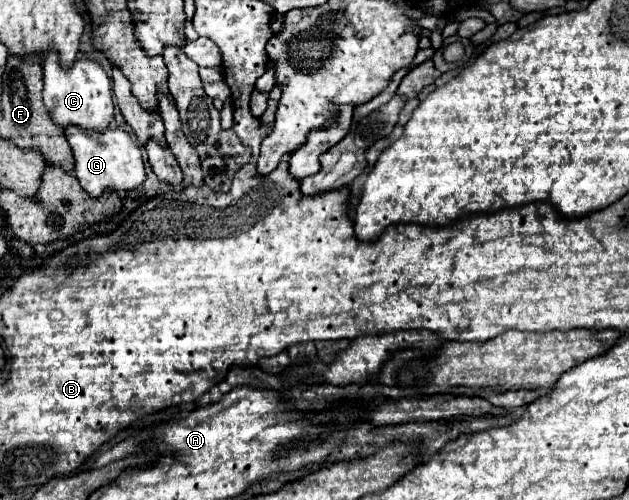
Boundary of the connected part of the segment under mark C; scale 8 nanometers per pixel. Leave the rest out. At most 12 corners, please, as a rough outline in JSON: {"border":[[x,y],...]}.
{"border":[[49,52],[43,102],[61,128],[105,132],[113,92],[87,58],[63,70]]}

